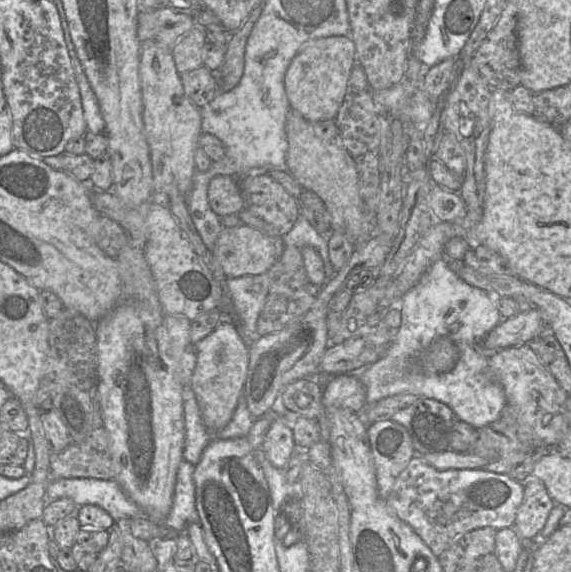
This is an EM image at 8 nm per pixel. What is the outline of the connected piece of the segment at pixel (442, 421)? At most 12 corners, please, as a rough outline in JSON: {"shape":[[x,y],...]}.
{"shape":[[419,398],[389,420],[406,428],[415,455],[449,449],[458,419]]}

